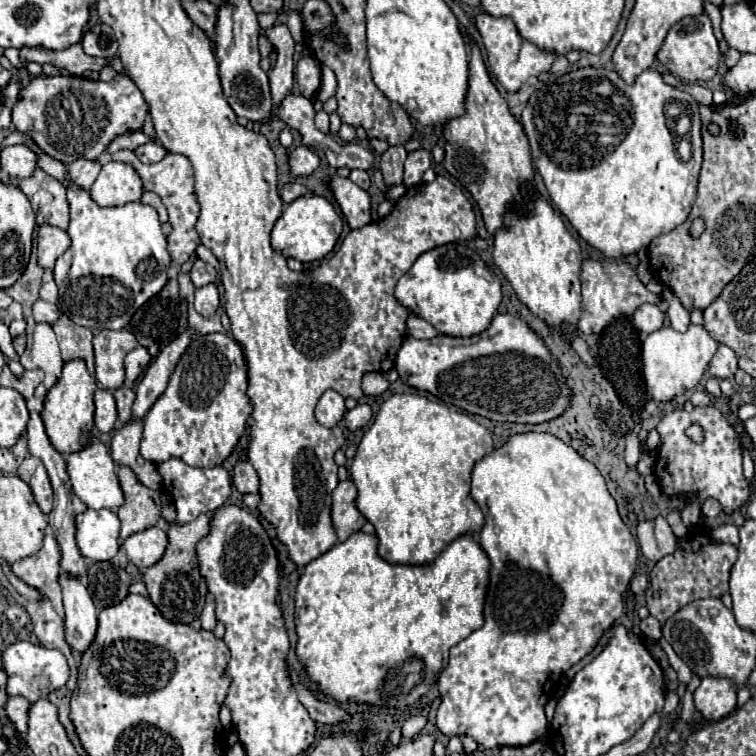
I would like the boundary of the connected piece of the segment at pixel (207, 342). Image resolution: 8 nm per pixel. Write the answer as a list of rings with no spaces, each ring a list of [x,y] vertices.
[[[226,332],[206,334],[196,338],[180,358],[168,382],[168,388],[154,402],[154,406],[148,410],[144,418],[140,454],[154,464],[166,462],[170,458],[180,458],[188,466],[204,466],[204,468],[222,464],[222,460],[228,458],[230,452],[234,450],[238,438],[244,434],[246,420],[252,414],[252,404],[246,390],[248,390],[248,370],[246,370],[244,348]]]

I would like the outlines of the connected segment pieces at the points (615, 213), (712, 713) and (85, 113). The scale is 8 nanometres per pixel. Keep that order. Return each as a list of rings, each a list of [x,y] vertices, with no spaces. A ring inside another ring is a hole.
[[[610,66],[578,68],[540,84],[530,96],[520,122],[530,140],[532,160],[552,202],[590,246],[598,248],[608,258],[618,258],[638,252],[642,246],[648,246],[652,238],[674,230],[688,218],[696,200],[698,174],[702,166],[702,122],[698,106],[700,104],[692,94],[666,84],[662,72],[656,68],[644,70],[634,84],[624,82],[624,78]],[[668,104],[680,104],[682,114],[688,114],[692,120],[692,158],[688,162],[678,158],[676,136],[670,132],[666,122]]]
[[[702,678],[702,684],[694,692],[694,706],[706,720],[720,720],[736,710],[738,688],[728,678]]]
[[[120,74],[110,82],[80,76],[38,76],[20,90],[16,104],[12,106],[16,130],[28,134],[46,154],[64,164],[72,164],[72,160],[78,158],[98,160],[116,136],[140,130],[146,114],[148,106],[144,104],[140,90],[128,76]]]

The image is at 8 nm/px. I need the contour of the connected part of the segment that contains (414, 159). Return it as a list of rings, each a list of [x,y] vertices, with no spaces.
[[[420,148],[420,150],[414,150],[408,154],[406,162],[404,162],[404,184],[410,188],[410,186],[416,186],[420,180],[422,180],[422,174],[430,168],[430,152]]]

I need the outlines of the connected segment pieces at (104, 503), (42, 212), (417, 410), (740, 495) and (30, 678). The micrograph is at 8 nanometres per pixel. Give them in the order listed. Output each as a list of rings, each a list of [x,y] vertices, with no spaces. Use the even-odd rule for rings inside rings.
[[[92,438],[92,442],[84,450],[80,450],[76,454],[70,454],[66,464],[68,464],[68,474],[70,474],[74,494],[88,508],[92,508],[92,510],[102,510],[102,508],[118,510],[124,504],[124,492],[122,492],[118,476],[116,476],[114,460],[112,460],[108,448],[98,438]]]
[[[38,168],[28,178],[22,178],[22,180],[6,178],[2,182],[20,188],[28,196],[28,200],[36,212],[38,226],[50,224],[50,226],[56,226],[62,230],[68,228],[70,212],[68,212],[68,202],[66,202],[66,190],[62,188],[62,184],[56,178],[48,176],[44,170]]]
[[[394,394],[392,398],[388,398],[382,404],[374,424],[370,426],[370,430],[364,434],[362,442],[358,444],[358,450],[356,450],[356,456],[354,456],[354,464],[350,468],[352,482],[358,488],[356,506],[366,516],[366,520],[370,520],[374,524],[376,536],[380,540],[378,554],[390,564],[430,564],[442,552],[442,548],[446,548],[454,538],[458,538],[458,536],[462,536],[466,532],[478,532],[482,528],[482,524],[484,524],[484,514],[482,514],[480,506],[470,496],[470,476],[472,476],[472,468],[476,466],[476,462],[480,462],[484,456],[488,456],[494,448],[496,446],[494,446],[494,440],[492,440],[492,432],[486,430],[484,426],[480,426],[476,420],[472,420],[468,414],[464,414],[462,410],[455,406],[428,400],[426,396],[420,396],[420,394]]]
[[[704,406],[704,408],[694,408],[692,412],[686,412],[686,410],[670,410],[662,416],[662,420],[658,422],[658,428],[660,432],[660,456],[658,456],[658,462],[656,462],[656,468],[654,468],[654,474],[658,478],[658,484],[660,484],[660,492],[662,496],[666,498],[684,498],[688,502],[696,500],[698,504],[702,504],[704,500],[702,498],[714,498],[722,504],[722,510],[726,514],[732,514],[736,510],[740,510],[748,500],[750,500],[750,490],[748,490],[748,484],[746,480],[742,478],[740,474],[740,468],[742,468],[742,452],[740,452],[740,440],[738,440],[738,434],[734,432],[732,424],[726,420],[726,416],[714,408],[714,406]],[[692,424],[698,424],[704,432],[704,440],[702,442],[694,442],[688,434],[686,434],[686,428],[690,428]]]
[[[16,642],[8,646],[2,654],[2,662],[4,662],[4,672],[8,674],[6,688],[10,696],[24,696],[30,702],[38,702],[68,682],[66,658],[58,650],[48,650],[32,642]]]

